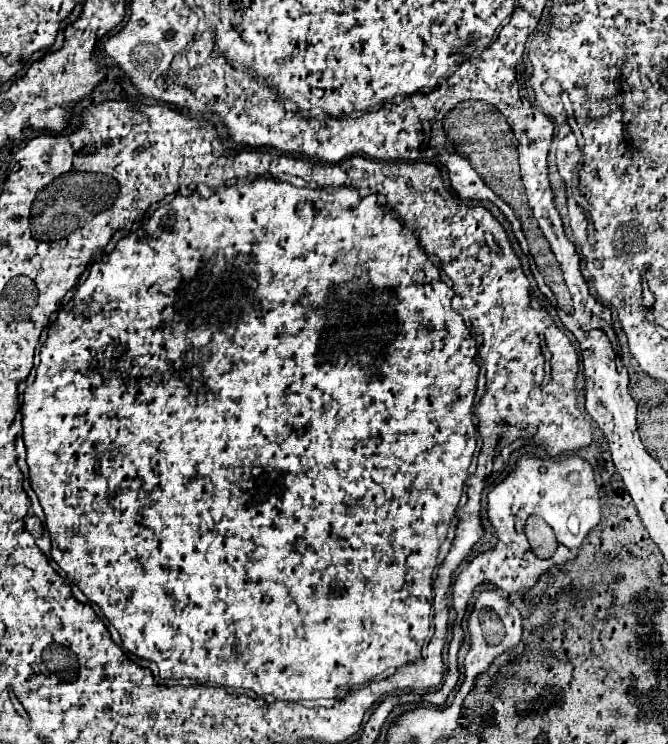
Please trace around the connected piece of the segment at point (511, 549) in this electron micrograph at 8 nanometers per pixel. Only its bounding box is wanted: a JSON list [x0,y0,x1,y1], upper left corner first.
[426,456,602,706]

